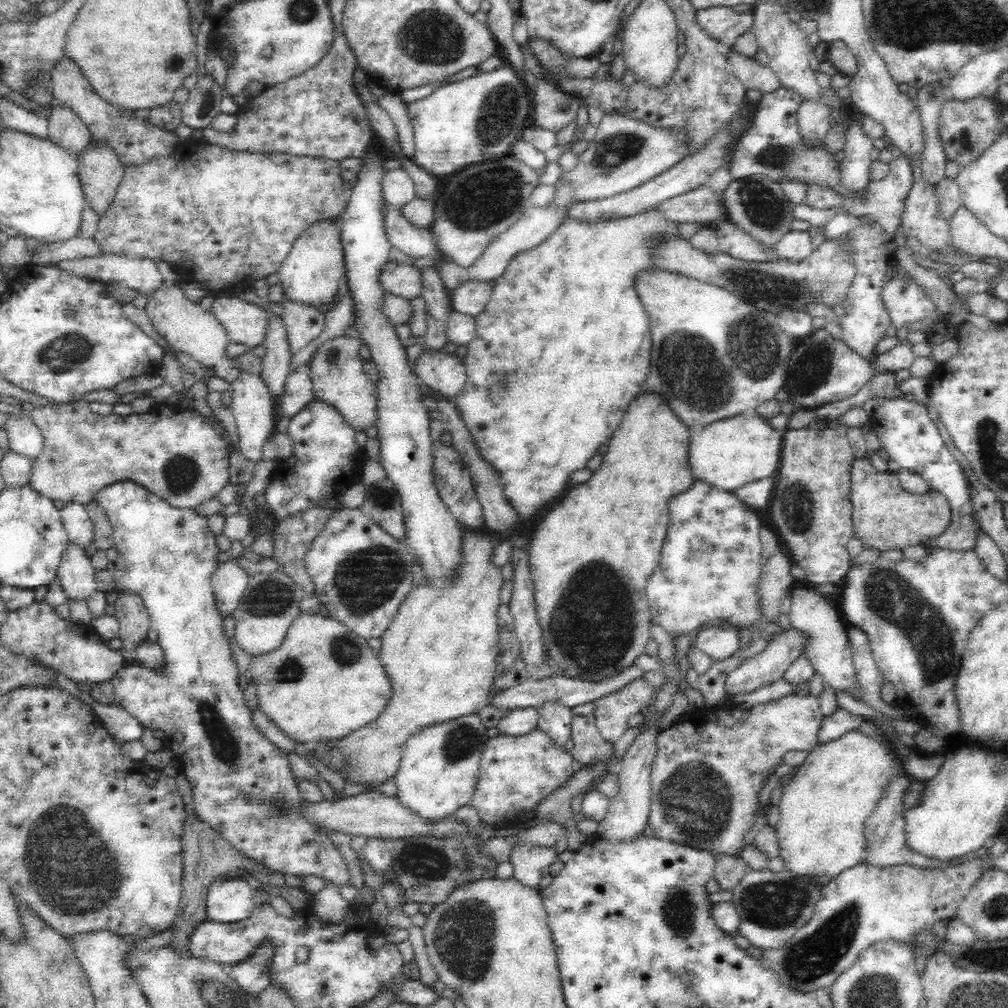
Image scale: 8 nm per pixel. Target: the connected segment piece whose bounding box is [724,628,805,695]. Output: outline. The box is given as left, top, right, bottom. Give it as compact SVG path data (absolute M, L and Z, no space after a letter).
M793 628L783 630L770 640L762 652L748 660L739 662L737 667L724 677L726 679L724 690L728 694L737 695L756 690L761 686L774 684L783 677L792 662L803 655L804 651L805 636Z

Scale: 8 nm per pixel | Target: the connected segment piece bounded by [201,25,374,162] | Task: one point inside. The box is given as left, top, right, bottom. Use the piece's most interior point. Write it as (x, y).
(319, 113)

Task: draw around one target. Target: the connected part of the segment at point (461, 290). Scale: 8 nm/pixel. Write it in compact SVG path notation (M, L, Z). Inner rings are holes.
M470 280L450 292L451 305L454 311L475 317L488 304L493 291L492 283Z

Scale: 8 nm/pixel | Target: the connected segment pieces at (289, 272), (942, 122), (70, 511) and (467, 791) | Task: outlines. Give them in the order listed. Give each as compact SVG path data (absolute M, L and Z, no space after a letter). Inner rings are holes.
M341 216L335 219L322 219L314 221L298 235L276 272L283 288L283 297L314 305L318 309L322 303L332 301L345 268L340 226Z
M976 96L964 102L960 99L948 98L942 105L937 129L948 160L957 162L960 167L966 166L998 138L1004 124L1000 121L1000 113L994 104L996 104L995 97L988 99L984 96Z
M66 501L66 505L60 509L61 521L70 542L91 551L94 547L93 524L84 506L84 503Z
M474 713L422 727L414 733L404 743L400 766L393 778L397 786L395 797L402 806L434 824L468 804L477 789L479 764L488 740L485 730L481 718Z

